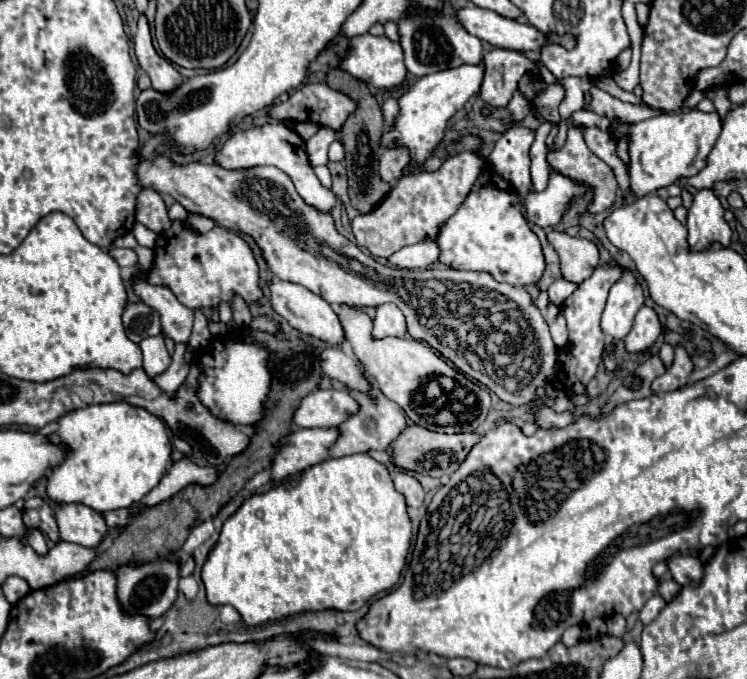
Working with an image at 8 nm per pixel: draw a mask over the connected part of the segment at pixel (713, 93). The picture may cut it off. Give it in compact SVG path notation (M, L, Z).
M717 88L717 90L709 90L707 94L709 94L709 98L713 100L713 104L715 104L717 112L719 112L721 108L723 108L725 112L729 112L729 110L731 110L731 102L727 100L727 96L725 96L725 90L723 90L723 88Z

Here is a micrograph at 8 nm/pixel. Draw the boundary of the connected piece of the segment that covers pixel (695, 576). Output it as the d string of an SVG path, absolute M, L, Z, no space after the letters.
M671 556L667 560L669 572L673 574L673 580L681 586L699 586L703 580L703 564L699 558L693 556Z

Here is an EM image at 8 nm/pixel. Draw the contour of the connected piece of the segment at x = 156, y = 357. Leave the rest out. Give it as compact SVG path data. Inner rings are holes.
M151 336L139 342L141 350L143 350L143 369L149 377L155 377L167 370L167 366L171 364L171 356L165 348L165 340L163 336ZM149 362L157 362L149 364Z

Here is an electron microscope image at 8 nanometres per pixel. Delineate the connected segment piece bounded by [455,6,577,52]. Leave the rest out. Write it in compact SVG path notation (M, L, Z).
M467 6L467 8L457 8L457 14L455 18L459 20L459 24L473 36L481 38L481 40L487 40L489 44L493 46L499 46L499 48L509 48L509 50L517 50L517 52L527 52L527 50L539 50L543 48L545 44L559 44L563 48L575 48L577 40L573 34L543 34L539 32L537 28L529 26L529 24L521 24L517 20L509 20L509 18L503 18L499 14L495 14L493 10L483 10L483 8L475 8L475 6Z

